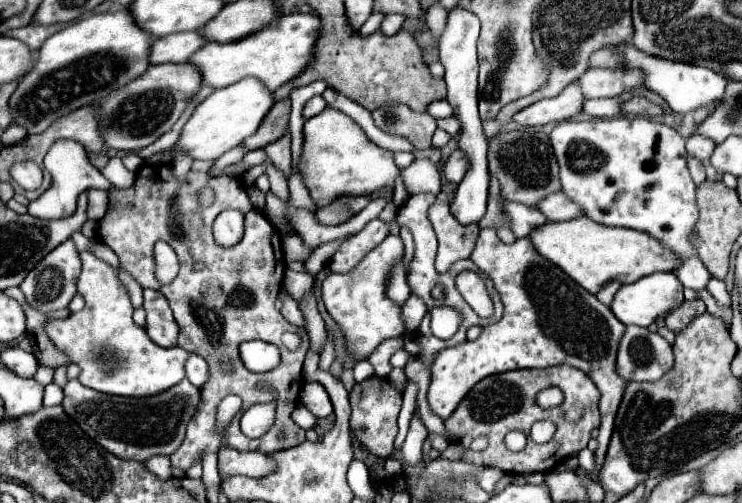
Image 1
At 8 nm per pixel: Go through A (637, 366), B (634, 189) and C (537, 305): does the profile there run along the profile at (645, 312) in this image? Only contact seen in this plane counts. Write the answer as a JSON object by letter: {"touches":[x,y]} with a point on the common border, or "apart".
{"A":{"touches":[637,325]},"B":{"touches":[678,279]},"C":{"touches":[616,316]}}

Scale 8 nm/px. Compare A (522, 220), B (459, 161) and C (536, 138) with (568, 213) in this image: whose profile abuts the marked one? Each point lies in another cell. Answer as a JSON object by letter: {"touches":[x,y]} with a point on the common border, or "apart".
{"A":{"touches":[543,213]},"B":"apart","C":{"touches":[547,196]}}

